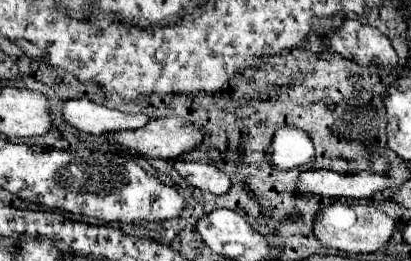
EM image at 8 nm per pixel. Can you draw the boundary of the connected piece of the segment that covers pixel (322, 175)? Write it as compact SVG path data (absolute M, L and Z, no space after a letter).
M306 170L298 174L298 190L322 198L368 198L390 186L390 178L372 172L340 174L334 170Z

